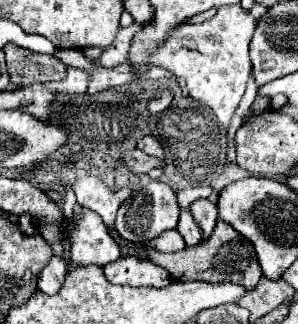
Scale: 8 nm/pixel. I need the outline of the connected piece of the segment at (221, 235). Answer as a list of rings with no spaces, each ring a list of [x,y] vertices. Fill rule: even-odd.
[[[218,219],[212,237],[206,243],[198,243],[194,247],[186,247],[180,253],[158,253],[150,247],[146,249],[148,257],[170,271],[174,281],[206,281],[206,283],[238,283],[248,291],[258,285],[262,277],[262,269],[256,259],[256,251],[248,239],[244,239],[232,225]]]

